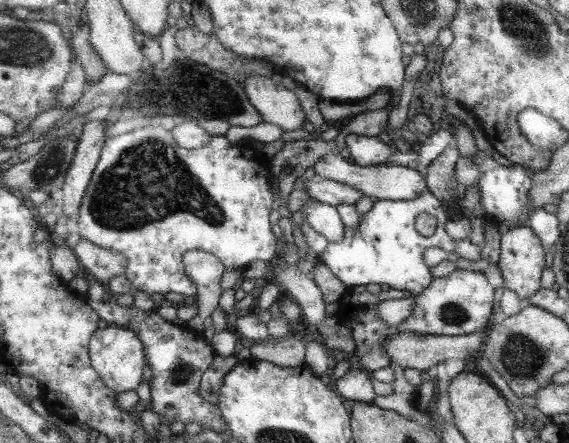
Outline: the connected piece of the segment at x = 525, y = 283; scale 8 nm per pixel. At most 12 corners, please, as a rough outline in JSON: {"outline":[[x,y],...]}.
{"outline":[[525,225],[501,232],[496,266],[519,300],[539,291],[540,237]]}

